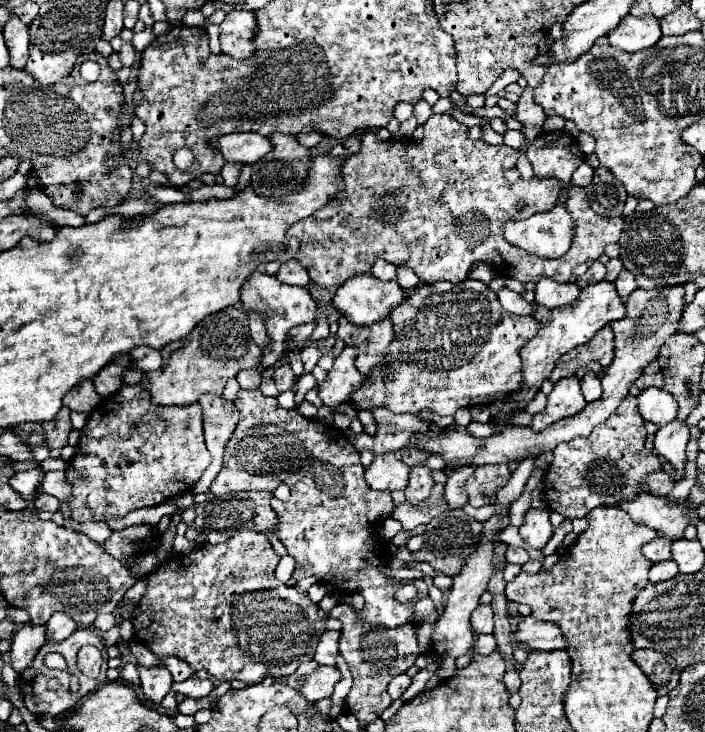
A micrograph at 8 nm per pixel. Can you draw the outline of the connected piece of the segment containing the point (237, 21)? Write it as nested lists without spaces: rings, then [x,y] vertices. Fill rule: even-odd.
[[[233,11],[225,17],[221,27],[221,49],[233,59],[249,59],[255,53],[253,37],[257,31],[257,21],[251,11]]]

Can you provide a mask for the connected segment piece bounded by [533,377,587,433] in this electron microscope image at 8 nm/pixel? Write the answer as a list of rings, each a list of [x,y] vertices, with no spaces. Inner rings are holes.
[[[577,377],[561,379],[559,383],[555,383],[553,391],[549,393],[545,411],[533,417],[535,433],[543,431],[545,427],[553,425],[555,421],[559,421],[563,417],[577,415],[585,405],[587,405],[587,401],[581,395],[581,385],[579,385]]]

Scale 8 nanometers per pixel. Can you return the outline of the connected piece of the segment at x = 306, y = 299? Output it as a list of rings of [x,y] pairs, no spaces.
[[[255,271],[241,287],[241,299],[239,299],[241,309],[255,309],[267,325],[267,335],[271,337],[271,345],[263,349],[261,359],[261,376],[269,379],[277,367],[281,367],[286,362],[287,357],[287,331],[295,325],[309,323],[317,315],[317,303],[309,295],[307,287],[293,287],[293,285],[283,285],[275,275],[259,273]]]

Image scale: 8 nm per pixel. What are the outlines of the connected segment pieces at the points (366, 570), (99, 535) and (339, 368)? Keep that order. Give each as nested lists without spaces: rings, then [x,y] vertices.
[[[259,389],[255,391],[239,391],[235,397],[235,407],[239,409],[239,423],[231,437],[231,443],[225,449],[225,461],[221,473],[211,483],[211,493],[217,497],[225,497],[237,491],[269,491],[273,493],[279,483],[287,483],[291,489],[289,501],[279,501],[271,497],[271,507],[279,517],[279,529],[275,531],[277,539],[287,547],[289,555],[295,559],[295,573],[293,579],[301,581],[303,577],[315,575],[325,583],[333,585],[343,593],[361,593],[365,597],[365,607],[361,609],[361,619],[371,625],[385,625],[385,627],[399,627],[413,621],[413,605],[417,599],[427,595],[427,583],[417,583],[417,597],[409,603],[399,603],[395,599],[397,589],[401,583],[387,579],[381,573],[381,567],[389,563],[389,553],[381,547],[373,545],[373,527],[375,521],[381,521],[393,511],[393,499],[387,491],[373,491],[365,483],[363,465],[359,461],[359,453],[347,441],[347,437],[337,431],[333,425],[307,419],[299,415],[295,409],[283,409],[275,397],[265,397]]]
[[[85,521],[79,525],[79,533],[85,533],[91,541],[103,541],[111,535],[111,529],[99,521],[89,521],[89,523]]]
[[[345,347],[343,353],[335,359],[333,369],[327,373],[327,379],[319,385],[319,399],[323,405],[337,407],[349,401],[349,393],[359,389],[363,375],[355,369],[355,347]]]

